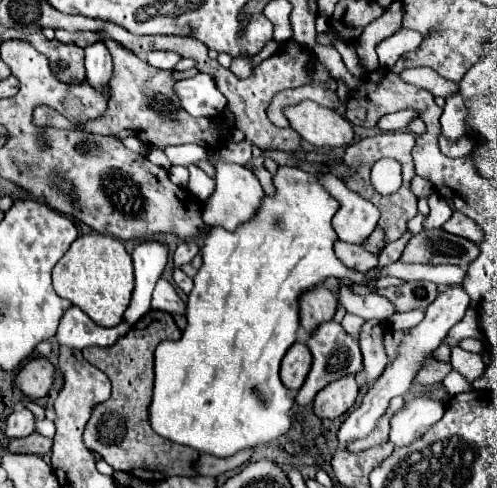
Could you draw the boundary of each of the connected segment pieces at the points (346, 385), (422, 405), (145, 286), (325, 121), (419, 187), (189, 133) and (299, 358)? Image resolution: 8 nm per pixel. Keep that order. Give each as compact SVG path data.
M352 374L344 376L342 380L330 382L326 388L318 392L314 398L314 414L318 418L338 418L340 414L348 412L358 396L358 384Z
M416 396L408 400L390 422L390 442L394 448L402 448L424 436L432 424L436 424L444 414L444 404L428 396Z
M142 242L134 248L132 260L134 260L134 292L130 306L124 312L126 324L134 324L140 316L144 316L150 310L152 290L156 280L160 278L168 258L168 248L158 242Z
M310 100L286 108L286 118L302 140L316 148L350 146L354 140L352 126L346 118Z
M414 176L412 178L412 192L416 196L430 196L430 194L434 194L434 186L428 180L424 180L420 176Z
M56 30L56 38L64 44L78 44L82 48L94 44L96 40L104 40L108 44L108 50L114 58L114 80L112 80L112 98L108 100L108 110L104 118L96 120L90 124L90 128L98 134L110 134L116 138L128 138L136 136L140 142L144 142L150 148L164 150L166 146L172 144L198 144L202 148L218 150L230 136L230 126L224 122L220 116L216 118L194 118L190 116L178 100L178 94L174 92L174 84L178 82L174 78L176 70L160 70L150 66L146 60L138 58L132 50L124 48L112 38L100 36L98 32L66 32L66 30Z
M296 342L284 356L282 366L280 366L280 378L286 388L290 390L300 390L300 386L306 380L306 374L310 372L312 366L312 354L306 344Z

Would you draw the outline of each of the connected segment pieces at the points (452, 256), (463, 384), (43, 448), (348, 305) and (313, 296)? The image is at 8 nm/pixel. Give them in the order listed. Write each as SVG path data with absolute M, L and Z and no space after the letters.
M442 228L422 230L418 236L412 236L402 252L404 262L420 264L456 264L468 266L480 254L480 246L462 236L454 236Z
M450 372L446 378L444 378L444 386L446 386L446 392L450 396L456 396L456 394L462 394L462 392L470 392L472 390L472 382L468 382L462 374L458 372Z
M32 432L26 438L14 438L8 444L8 452L14 452L14 454L38 454L38 456L44 456L44 454L50 452L50 448L52 448L52 440L44 438L38 432Z
M346 286L340 288L338 294L338 306L342 306L348 314L356 314L364 320L388 320L392 314L396 314L394 306L390 304L388 298L380 294L368 294L368 296L358 296L350 292Z
M314 286L298 298L300 306L300 326L306 332L312 332L320 322L328 322L336 312L336 298L324 286Z

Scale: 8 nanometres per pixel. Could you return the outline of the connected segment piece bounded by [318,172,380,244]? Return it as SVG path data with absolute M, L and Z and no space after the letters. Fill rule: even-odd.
M318 174L318 182L330 192L330 196L340 204L338 212L332 218L334 232L340 240L350 244L362 244L378 222L378 208L352 192L340 178L334 174Z

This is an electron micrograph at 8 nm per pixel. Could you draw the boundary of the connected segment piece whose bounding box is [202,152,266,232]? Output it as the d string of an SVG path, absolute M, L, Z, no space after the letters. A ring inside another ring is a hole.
M208 152L208 160L216 166L216 190L214 194L204 202L204 212L202 212L202 218L208 226L222 226L230 232L234 232L240 224L244 222L250 222L256 212L260 210L262 206L262 200L266 198L258 178L244 166L240 164L228 164L228 162L218 162L218 154L210 154Z

